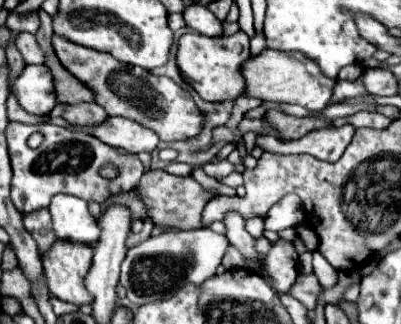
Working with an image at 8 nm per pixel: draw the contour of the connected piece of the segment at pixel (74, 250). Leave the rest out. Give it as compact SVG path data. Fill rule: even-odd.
M56 240L50 252L42 256L42 264L52 296L76 306L92 302L84 288L84 276L92 264L90 244L66 244L66 240Z

